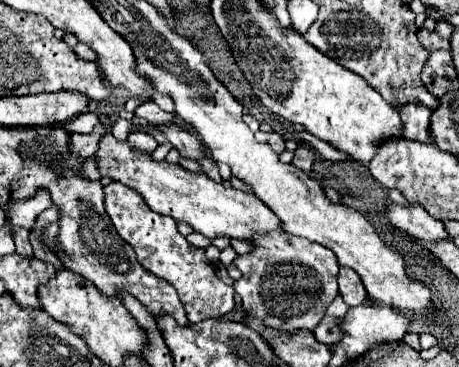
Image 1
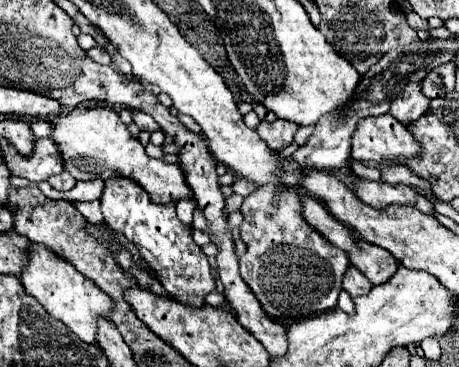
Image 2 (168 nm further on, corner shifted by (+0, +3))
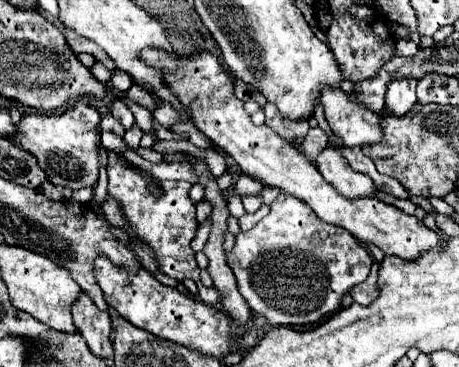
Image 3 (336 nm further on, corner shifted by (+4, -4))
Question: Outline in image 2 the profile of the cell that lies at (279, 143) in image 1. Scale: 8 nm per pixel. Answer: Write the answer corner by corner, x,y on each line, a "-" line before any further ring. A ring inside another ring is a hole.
276,120
272,124
270,122
260,122
260,126
256,128
256,132
276,152
280,152
282,148
286,148
286,146
292,144
292,138
294,138
296,130
298,130
298,126
292,124
292,122
288,122
288,120

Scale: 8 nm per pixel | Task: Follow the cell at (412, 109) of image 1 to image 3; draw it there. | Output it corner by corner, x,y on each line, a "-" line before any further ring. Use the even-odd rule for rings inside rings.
398,77
388,83
386,91
386,109
394,115
406,115
416,103
416,79

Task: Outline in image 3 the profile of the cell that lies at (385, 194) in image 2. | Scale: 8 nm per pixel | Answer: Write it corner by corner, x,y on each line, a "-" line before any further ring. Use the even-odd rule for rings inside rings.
326,147
316,157
316,167
324,175
324,179
332,183
346,197
362,197
376,193
376,187
370,181
370,177
366,173
354,171
342,157
342,153
338,153
332,147

